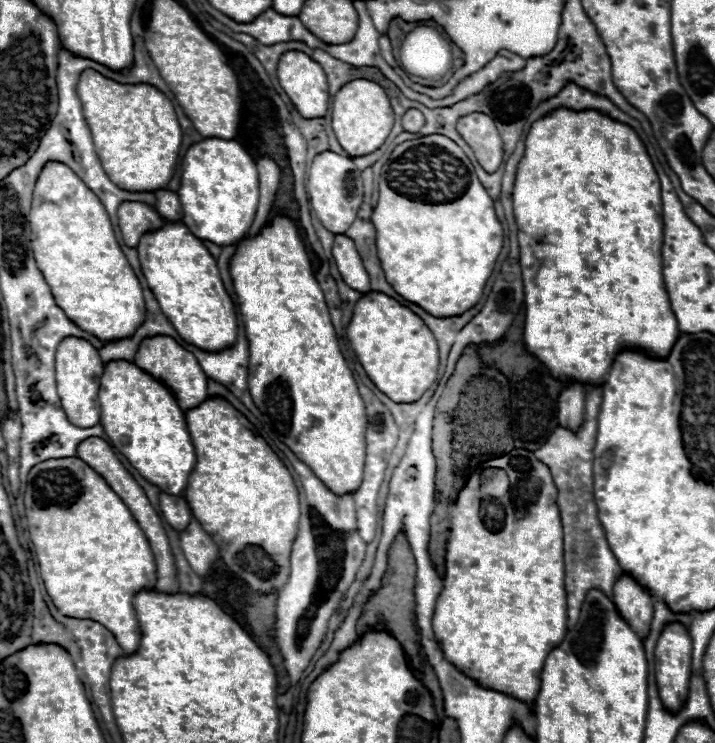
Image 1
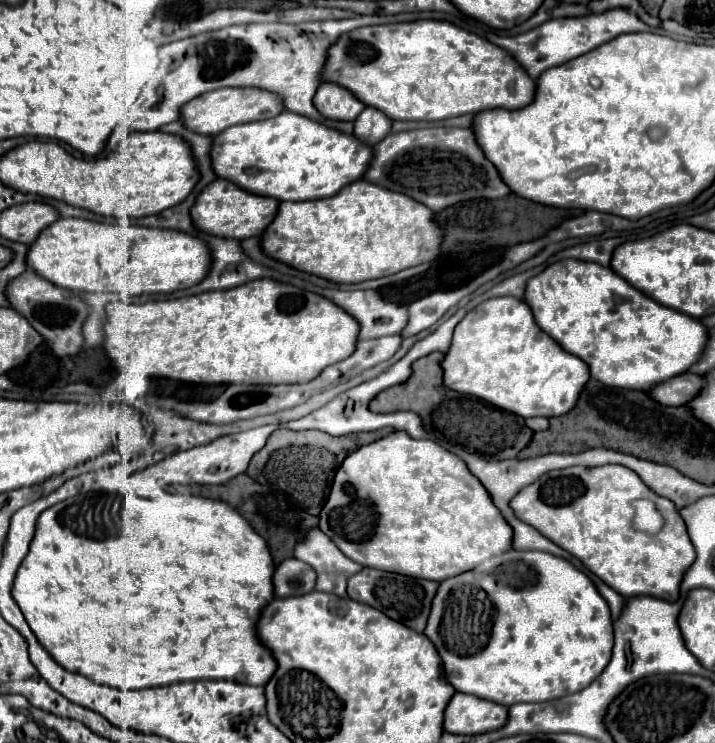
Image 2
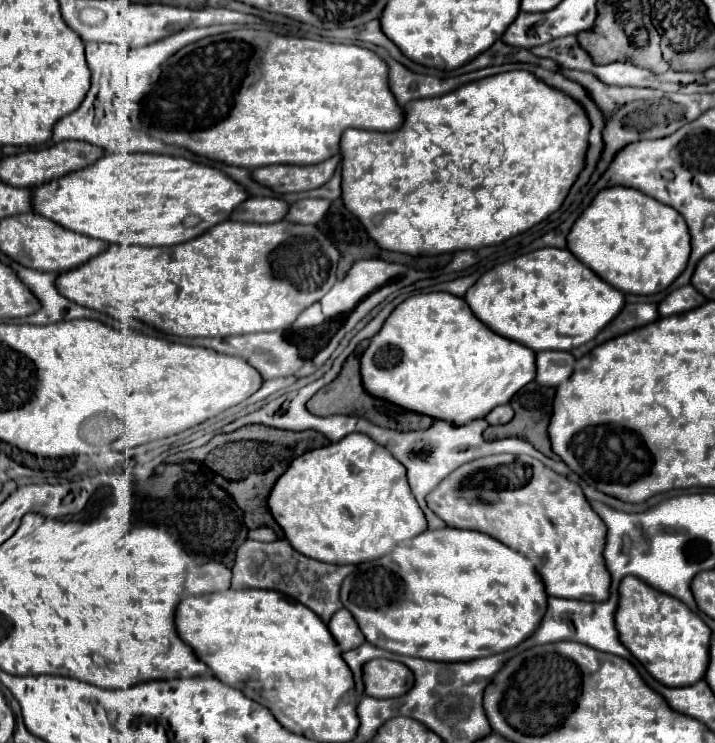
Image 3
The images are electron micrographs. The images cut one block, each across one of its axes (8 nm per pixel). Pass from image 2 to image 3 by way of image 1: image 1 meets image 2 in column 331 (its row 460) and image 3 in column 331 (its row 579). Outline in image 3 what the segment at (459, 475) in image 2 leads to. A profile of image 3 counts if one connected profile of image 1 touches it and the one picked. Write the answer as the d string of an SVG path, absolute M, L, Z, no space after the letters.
M350 434L340 442L296 458L274 484L270 510L294 550L328 564L360 564L362 560L374 560L390 552L390 548L396 548L402 540L414 538L428 528L426 516L410 492L406 468L366 434Z

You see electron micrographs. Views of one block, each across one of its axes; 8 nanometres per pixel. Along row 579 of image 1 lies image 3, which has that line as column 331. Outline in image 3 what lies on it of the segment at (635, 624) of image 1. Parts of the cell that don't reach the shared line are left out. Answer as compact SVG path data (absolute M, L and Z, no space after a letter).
M346 608L338 610L338 612L332 616L332 620L328 622L328 628L330 628L332 636L336 638L338 646L340 646L344 652L346 652L346 650L352 650L352 648L358 648L358 646L366 640L364 634L362 634L360 628L358 628L354 616L352 616Z

